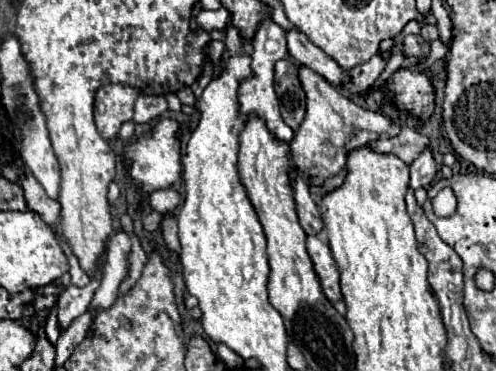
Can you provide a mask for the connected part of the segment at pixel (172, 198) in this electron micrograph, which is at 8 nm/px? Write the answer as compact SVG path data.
M166 187L166 189L158 189L150 193L150 207L162 215L172 215L176 211L176 207L180 205L180 193L174 187Z

